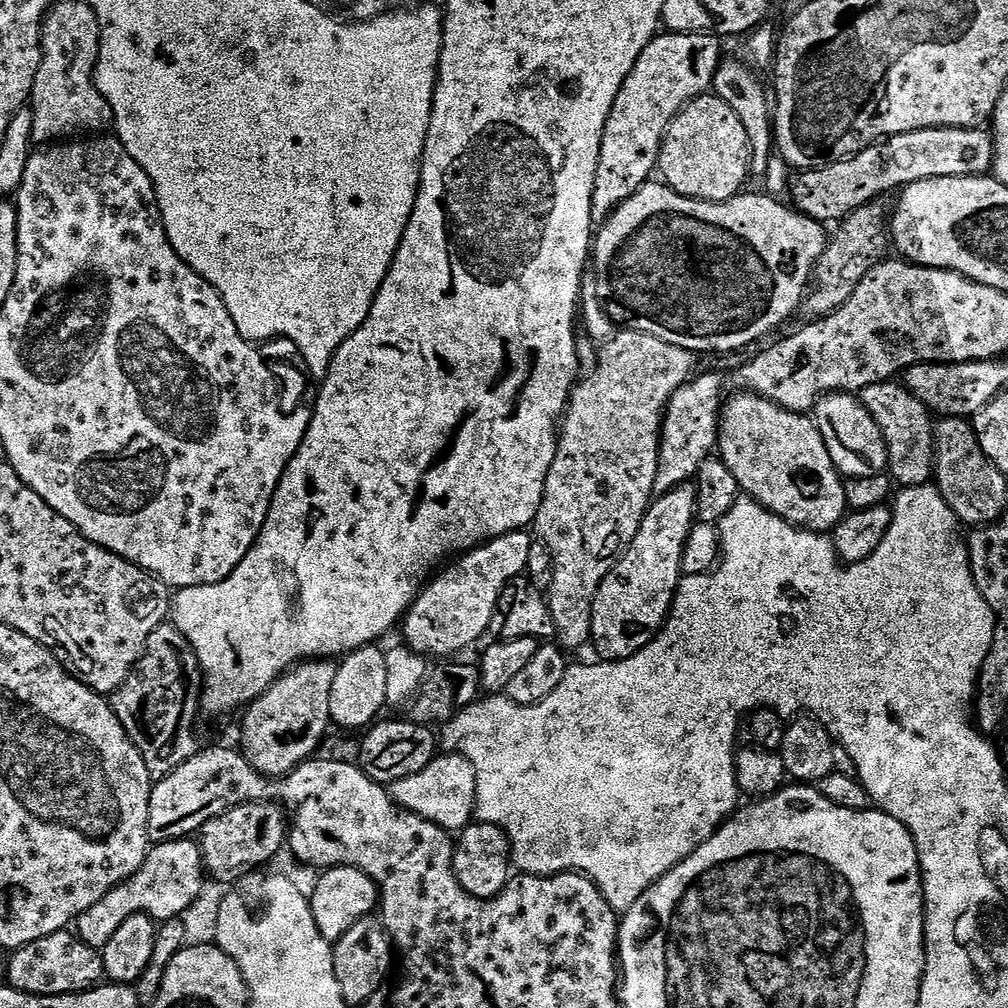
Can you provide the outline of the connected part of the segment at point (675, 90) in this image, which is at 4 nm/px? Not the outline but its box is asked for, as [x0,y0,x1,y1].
[592,32,722,226]

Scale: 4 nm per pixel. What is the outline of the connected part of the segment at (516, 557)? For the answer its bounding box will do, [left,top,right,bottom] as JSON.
[402,530,534,658]

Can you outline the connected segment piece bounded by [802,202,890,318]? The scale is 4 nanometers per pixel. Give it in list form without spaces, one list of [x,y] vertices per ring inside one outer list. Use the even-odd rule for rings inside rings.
[[[873,202],[854,210],[846,219],[835,225],[836,233],[831,233],[824,253],[816,261],[814,287],[807,293],[802,305],[809,317],[823,318],[836,308],[840,308],[858,290],[858,282],[874,270],[890,252],[890,220],[884,216],[883,203]],[[889,248],[889,252],[888,252]],[[816,288],[816,289],[815,289]]]

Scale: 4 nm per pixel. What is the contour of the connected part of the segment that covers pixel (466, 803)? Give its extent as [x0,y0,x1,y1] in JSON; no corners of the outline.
[390,754,476,834]

